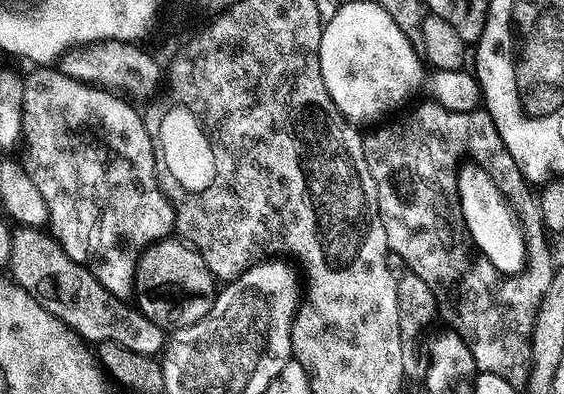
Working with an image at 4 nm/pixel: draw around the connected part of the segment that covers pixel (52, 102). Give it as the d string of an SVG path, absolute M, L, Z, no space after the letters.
M38 67L38 69L34 73L34 77L38 81L34 81L25 86L23 91L23 109L22 109L22 129L21 136L24 138L24 143L26 141L26 163L24 162L24 170L27 175L27 179L34 185L36 191L40 191L40 199L44 199L44 203L46 204L46 215L48 218L48 229L51 229L54 234L52 234L53 240L57 242L59 247L64 250L72 260L77 263L77 265L83 266L86 268L88 272L90 272L91 276L96 278L99 283L104 286L110 293L115 295L122 295L121 293L126 293L126 295L133 294L134 291L134 282L132 280L134 275L134 268L138 266L138 255L142 252L143 249L149 247L149 245L153 245L155 241L161 241L163 239L169 238L171 236L172 230L174 229L174 206L170 204L169 201L166 200L163 190L159 189L158 182L156 180L156 174L154 171L154 146L150 140L150 129L148 125L145 125L142 122L142 117L137 113L136 110L133 109L132 106L129 105L126 101L121 101L120 98L117 97L117 92L107 91L101 87L95 87L84 81L77 81L76 79L72 79L68 75L64 75L61 71L56 67L50 67L50 69L42 69L46 67Z

